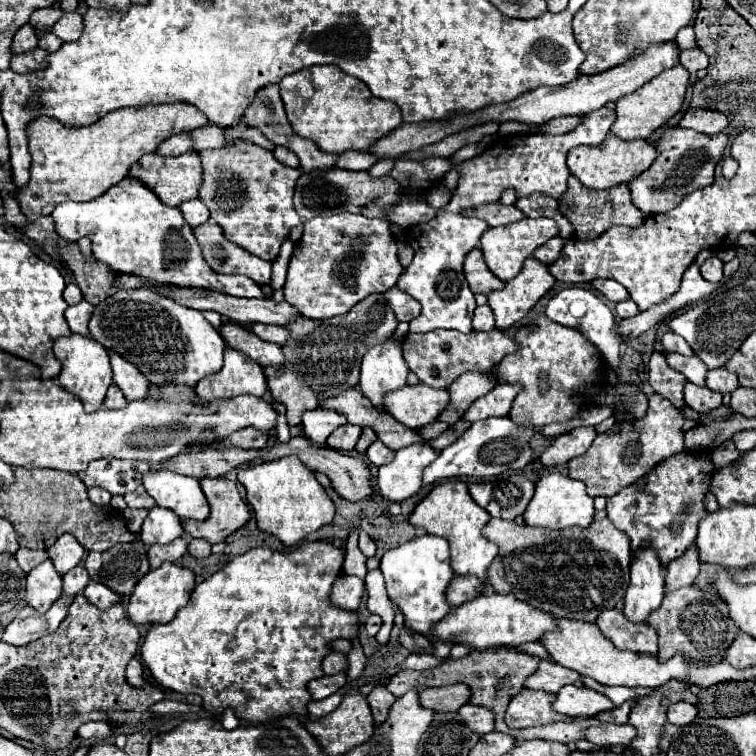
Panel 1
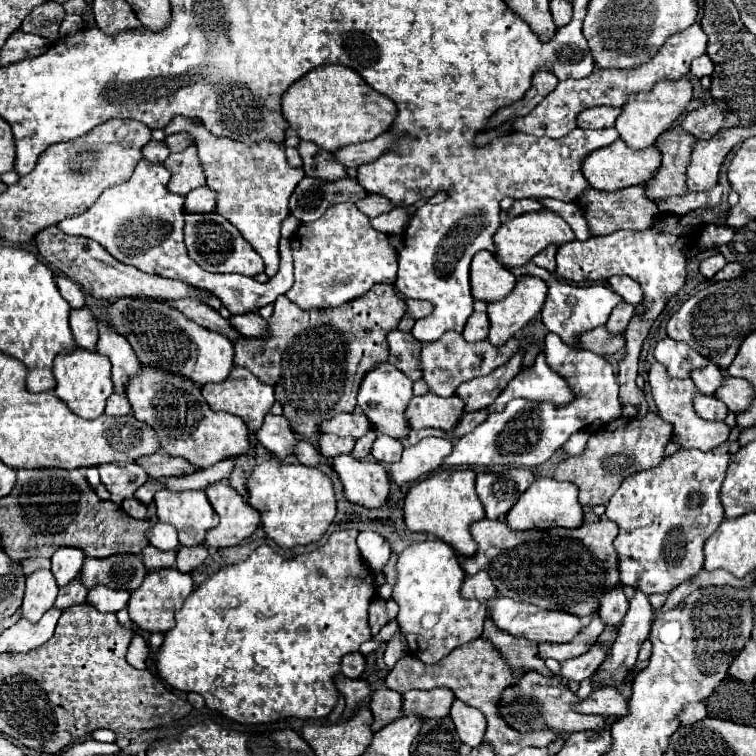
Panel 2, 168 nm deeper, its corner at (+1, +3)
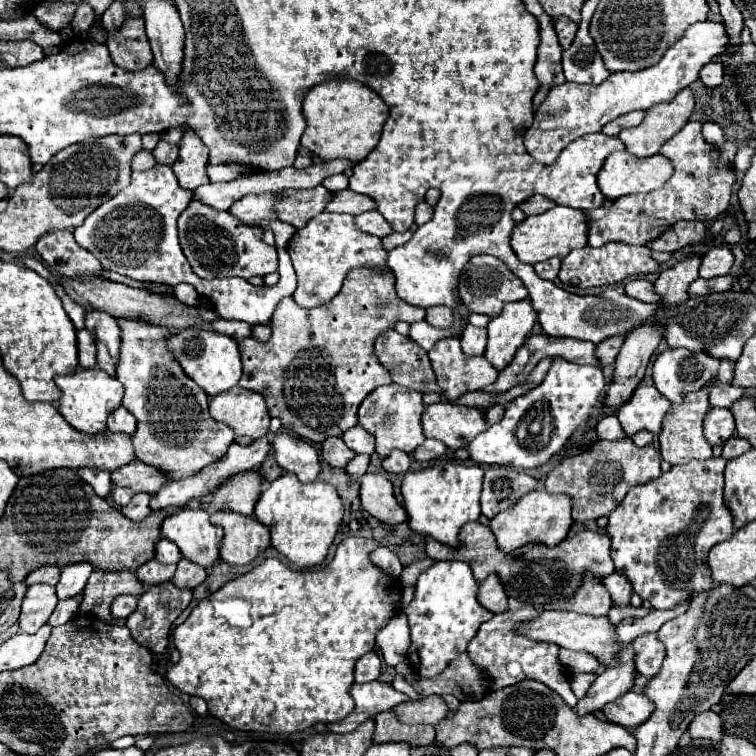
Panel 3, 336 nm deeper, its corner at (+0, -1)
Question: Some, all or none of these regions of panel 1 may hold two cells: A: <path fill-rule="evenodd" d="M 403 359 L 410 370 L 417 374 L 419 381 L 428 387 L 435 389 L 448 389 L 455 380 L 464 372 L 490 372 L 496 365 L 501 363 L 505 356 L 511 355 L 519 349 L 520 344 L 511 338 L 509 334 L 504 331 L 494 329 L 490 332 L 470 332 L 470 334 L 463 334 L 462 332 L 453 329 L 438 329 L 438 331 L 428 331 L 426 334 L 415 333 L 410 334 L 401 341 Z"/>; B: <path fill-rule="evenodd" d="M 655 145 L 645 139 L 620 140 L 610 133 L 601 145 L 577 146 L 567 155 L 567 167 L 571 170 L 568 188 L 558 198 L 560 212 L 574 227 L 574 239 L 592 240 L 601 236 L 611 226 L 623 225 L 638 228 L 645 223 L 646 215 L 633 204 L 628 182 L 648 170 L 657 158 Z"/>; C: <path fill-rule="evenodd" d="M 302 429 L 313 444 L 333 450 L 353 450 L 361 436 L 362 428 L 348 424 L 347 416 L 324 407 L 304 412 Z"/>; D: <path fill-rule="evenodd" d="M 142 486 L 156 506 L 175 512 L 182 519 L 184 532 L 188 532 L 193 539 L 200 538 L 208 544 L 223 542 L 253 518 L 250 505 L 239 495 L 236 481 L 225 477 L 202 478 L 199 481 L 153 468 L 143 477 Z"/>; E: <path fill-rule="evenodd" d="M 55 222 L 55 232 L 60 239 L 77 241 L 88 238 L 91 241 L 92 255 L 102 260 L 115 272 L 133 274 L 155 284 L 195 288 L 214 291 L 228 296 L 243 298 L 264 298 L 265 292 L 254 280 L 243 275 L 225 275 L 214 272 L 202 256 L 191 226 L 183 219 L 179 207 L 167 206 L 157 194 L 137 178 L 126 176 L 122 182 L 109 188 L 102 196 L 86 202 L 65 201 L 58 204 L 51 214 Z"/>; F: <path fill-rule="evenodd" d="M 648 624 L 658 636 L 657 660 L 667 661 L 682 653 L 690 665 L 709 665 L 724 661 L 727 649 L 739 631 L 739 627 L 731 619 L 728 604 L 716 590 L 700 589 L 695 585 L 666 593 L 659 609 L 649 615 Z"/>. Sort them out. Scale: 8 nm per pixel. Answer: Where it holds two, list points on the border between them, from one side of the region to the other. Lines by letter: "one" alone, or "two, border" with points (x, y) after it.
A: one
B: two, border (572, 175), (586, 187), (592, 189), (607, 189), (621, 183), (627, 183)
C: two, border (347, 424), (337, 427), (326, 438), (325, 445)
D: two, border (200, 481), (200, 488), (209, 504), (210, 512), (208, 517), (202, 520), (182, 519)
E: one
F: one

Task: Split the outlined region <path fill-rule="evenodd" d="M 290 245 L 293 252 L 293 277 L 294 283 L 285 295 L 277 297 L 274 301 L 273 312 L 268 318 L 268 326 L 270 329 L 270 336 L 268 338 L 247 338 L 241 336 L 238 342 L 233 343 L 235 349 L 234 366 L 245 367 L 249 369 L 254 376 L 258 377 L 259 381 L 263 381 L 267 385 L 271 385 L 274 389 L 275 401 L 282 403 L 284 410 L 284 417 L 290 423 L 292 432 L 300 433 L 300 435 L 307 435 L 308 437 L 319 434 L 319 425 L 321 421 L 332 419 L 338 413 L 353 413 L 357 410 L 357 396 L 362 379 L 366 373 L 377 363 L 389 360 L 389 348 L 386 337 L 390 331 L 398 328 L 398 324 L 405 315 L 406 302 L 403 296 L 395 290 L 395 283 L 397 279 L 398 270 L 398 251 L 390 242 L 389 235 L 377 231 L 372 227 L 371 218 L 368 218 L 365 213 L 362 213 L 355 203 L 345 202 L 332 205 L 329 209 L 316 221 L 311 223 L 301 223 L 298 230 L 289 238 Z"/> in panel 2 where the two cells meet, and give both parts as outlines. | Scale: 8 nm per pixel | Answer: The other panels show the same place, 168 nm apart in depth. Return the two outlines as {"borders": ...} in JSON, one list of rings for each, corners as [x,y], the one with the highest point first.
{"borders":[[[[345,202],[332,205],[316,221],[301,223],[289,238],[293,252],[294,283],[285,293],[288,300],[300,307],[310,309],[333,309],[341,307],[370,292],[374,285],[393,285],[397,279],[398,251],[390,242],[389,235],[372,227],[371,218],[362,213],[355,203]]],[[[388,284],[374,285],[370,292],[365,293],[362,297],[357,297],[353,301],[348,301],[348,303],[341,305],[341,307],[336,307],[333,309],[310,309],[310,311],[300,309],[298,305],[292,303],[288,300],[285,295],[277,297],[276,301],[273,303],[274,308],[270,318],[268,318],[268,326],[270,329],[270,336],[268,338],[247,338],[241,336],[238,342],[233,343],[235,349],[234,355],[234,366],[245,367],[249,369],[254,376],[258,377],[259,381],[263,381],[267,385],[271,385],[274,389],[275,401],[282,403],[282,409],[284,410],[284,417],[290,423],[290,428],[292,432],[300,433],[300,435],[307,435],[308,437],[319,434],[319,425],[321,421],[332,419],[338,413],[353,413],[357,410],[357,396],[359,387],[361,385],[362,379],[365,377],[366,373],[370,372],[370,369],[374,367],[377,363],[389,360],[389,348],[387,344],[386,337],[390,331],[398,328],[398,324],[402,317],[405,315],[406,302],[403,300],[403,296],[395,290],[395,286]]]]}

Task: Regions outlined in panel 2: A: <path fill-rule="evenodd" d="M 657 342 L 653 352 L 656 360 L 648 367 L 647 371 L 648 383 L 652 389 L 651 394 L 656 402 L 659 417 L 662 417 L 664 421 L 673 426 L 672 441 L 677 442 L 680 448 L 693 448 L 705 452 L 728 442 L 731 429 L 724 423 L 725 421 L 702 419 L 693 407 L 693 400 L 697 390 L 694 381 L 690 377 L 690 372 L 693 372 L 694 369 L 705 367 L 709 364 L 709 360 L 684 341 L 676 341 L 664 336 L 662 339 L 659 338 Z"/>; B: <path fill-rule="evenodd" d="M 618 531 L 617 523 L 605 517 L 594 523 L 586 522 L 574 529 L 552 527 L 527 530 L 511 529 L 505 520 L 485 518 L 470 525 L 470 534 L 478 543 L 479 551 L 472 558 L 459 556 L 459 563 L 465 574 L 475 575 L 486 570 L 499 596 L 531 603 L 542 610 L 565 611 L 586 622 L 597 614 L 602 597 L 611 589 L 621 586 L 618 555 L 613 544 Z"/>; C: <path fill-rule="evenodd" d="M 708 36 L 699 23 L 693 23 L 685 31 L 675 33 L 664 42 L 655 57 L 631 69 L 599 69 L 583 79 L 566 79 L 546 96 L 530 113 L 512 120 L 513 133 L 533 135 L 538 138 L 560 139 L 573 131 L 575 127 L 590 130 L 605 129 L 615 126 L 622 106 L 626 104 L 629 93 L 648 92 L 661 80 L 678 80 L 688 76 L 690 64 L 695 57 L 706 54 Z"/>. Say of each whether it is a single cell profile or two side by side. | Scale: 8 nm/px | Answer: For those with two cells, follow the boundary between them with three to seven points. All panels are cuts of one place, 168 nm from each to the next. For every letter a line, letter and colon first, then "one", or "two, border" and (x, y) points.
A: two, border (656, 360), (665, 368), (670, 376), (689, 377)
B: one
C: two, border (620, 108), (608, 105), (590, 106), (585, 108), (576, 117), (577, 125)

